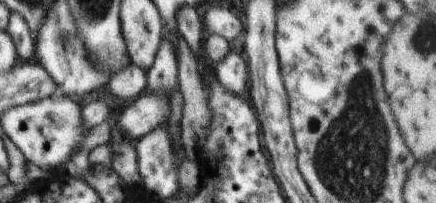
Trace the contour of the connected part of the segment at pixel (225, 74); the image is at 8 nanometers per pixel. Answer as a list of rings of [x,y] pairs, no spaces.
[[[228,53],[214,67],[216,79],[230,91],[239,96],[248,96],[250,90],[250,73],[247,63],[238,53]]]

